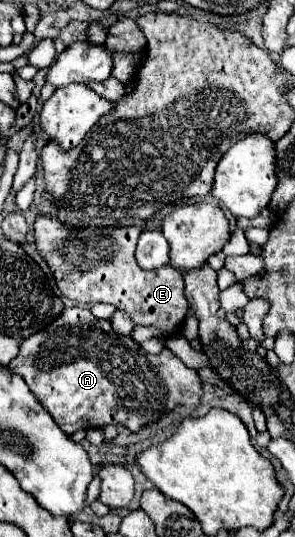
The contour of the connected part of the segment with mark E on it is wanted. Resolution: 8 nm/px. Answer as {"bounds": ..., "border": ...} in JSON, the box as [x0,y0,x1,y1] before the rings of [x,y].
{"bounds":[35,216,188,334],"border":[[[47,216],[35,220],[35,240],[37,250],[47,260],[55,274],[59,290],[83,304],[113,304],[131,316],[135,324],[155,326],[167,334],[177,334],[181,330],[183,318],[188,311],[184,296],[184,279],[181,272],[171,266],[157,270],[143,270],[135,260],[135,244],[141,230],[129,228],[65,228],[61,222]]]}

